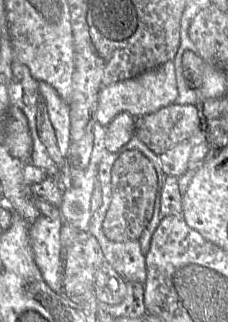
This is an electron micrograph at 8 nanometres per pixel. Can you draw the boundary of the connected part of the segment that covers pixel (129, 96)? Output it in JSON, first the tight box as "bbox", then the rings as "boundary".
{"bbox":[96,61,178,127],"boundary":[[[168,61],[136,78],[112,84],[101,89],[98,94],[96,122],[102,127],[107,127],[121,113],[127,113],[134,119],[138,119],[176,103],[177,97],[178,90],[174,63],[173,61]]]}

